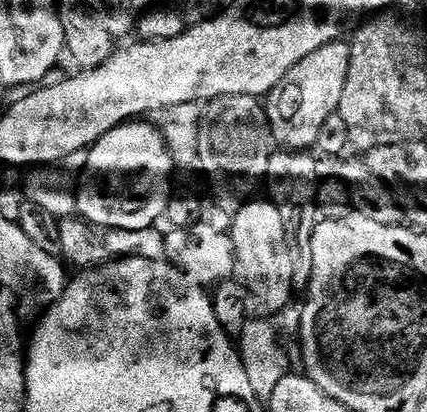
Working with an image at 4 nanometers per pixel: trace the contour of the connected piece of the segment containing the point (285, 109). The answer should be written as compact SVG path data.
M340 39L329 43L325 47L313 51L313 55L305 55L305 59L301 59L301 63L297 63L297 67L293 67L289 71L289 75L285 75L285 79L281 79L281 83L277 83L274 91L267 94L265 108L269 119L269 127L271 128L272 138L278 144L279 141L283 144L280 146L291 151L307 151L316 144L325 119L339 112L341 91L345 91L345 79L349 75L350 58L351 46L346 40Z

